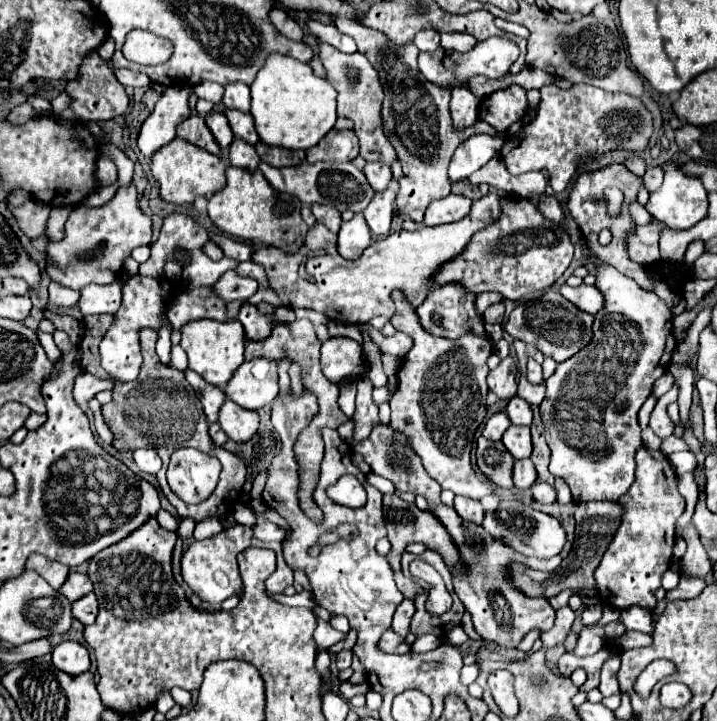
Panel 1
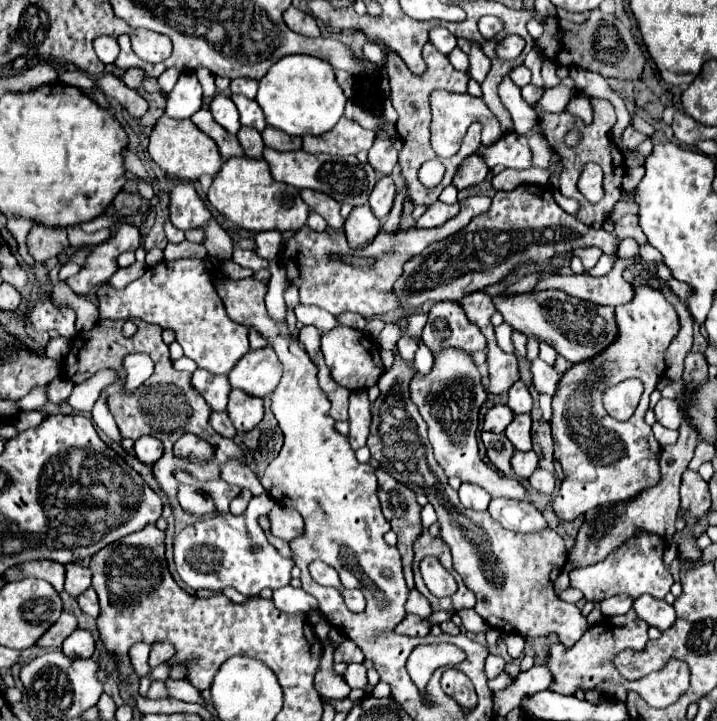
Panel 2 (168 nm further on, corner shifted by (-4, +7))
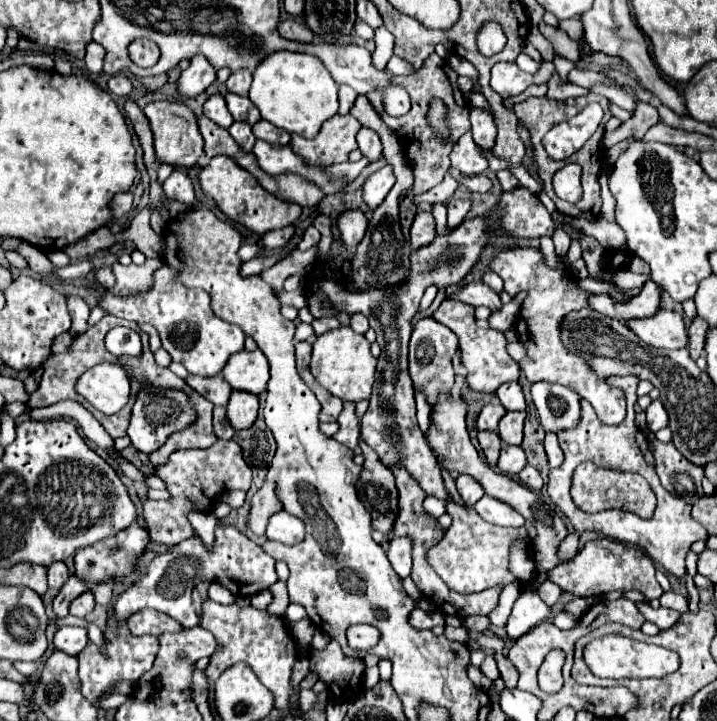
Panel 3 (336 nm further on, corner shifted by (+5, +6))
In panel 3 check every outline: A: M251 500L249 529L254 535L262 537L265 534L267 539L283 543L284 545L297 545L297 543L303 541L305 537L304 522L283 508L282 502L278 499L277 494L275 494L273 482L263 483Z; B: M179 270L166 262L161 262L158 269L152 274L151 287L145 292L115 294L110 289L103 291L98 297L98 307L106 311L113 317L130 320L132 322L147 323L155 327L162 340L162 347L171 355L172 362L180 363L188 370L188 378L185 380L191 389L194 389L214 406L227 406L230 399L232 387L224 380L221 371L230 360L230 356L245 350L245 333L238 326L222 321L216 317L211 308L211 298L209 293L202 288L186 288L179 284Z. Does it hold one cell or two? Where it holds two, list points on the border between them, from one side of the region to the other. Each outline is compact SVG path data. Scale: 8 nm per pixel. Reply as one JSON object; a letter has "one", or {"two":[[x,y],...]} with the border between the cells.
{"A":{"two":[[282,508],[277,510],[268,519],[265,533]]},"B":{"two":[[189,374],[200,376],[220,374]]}}

